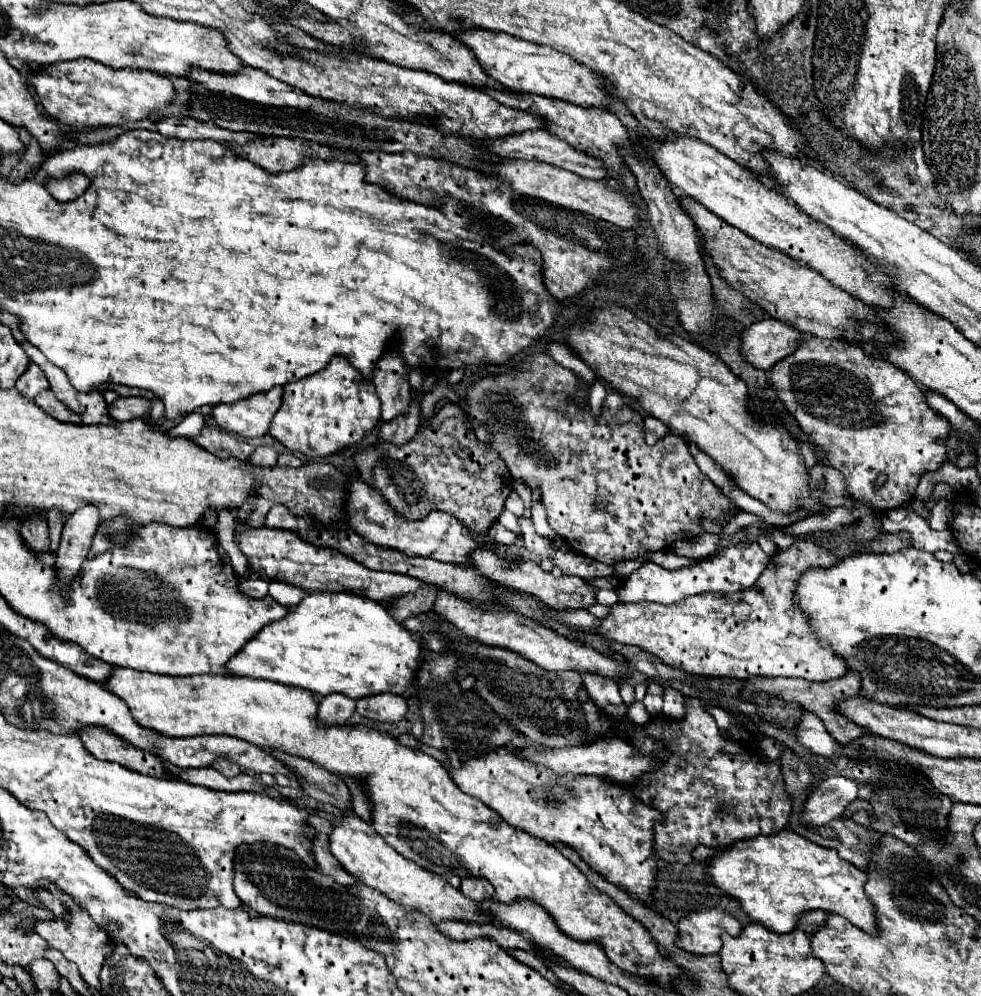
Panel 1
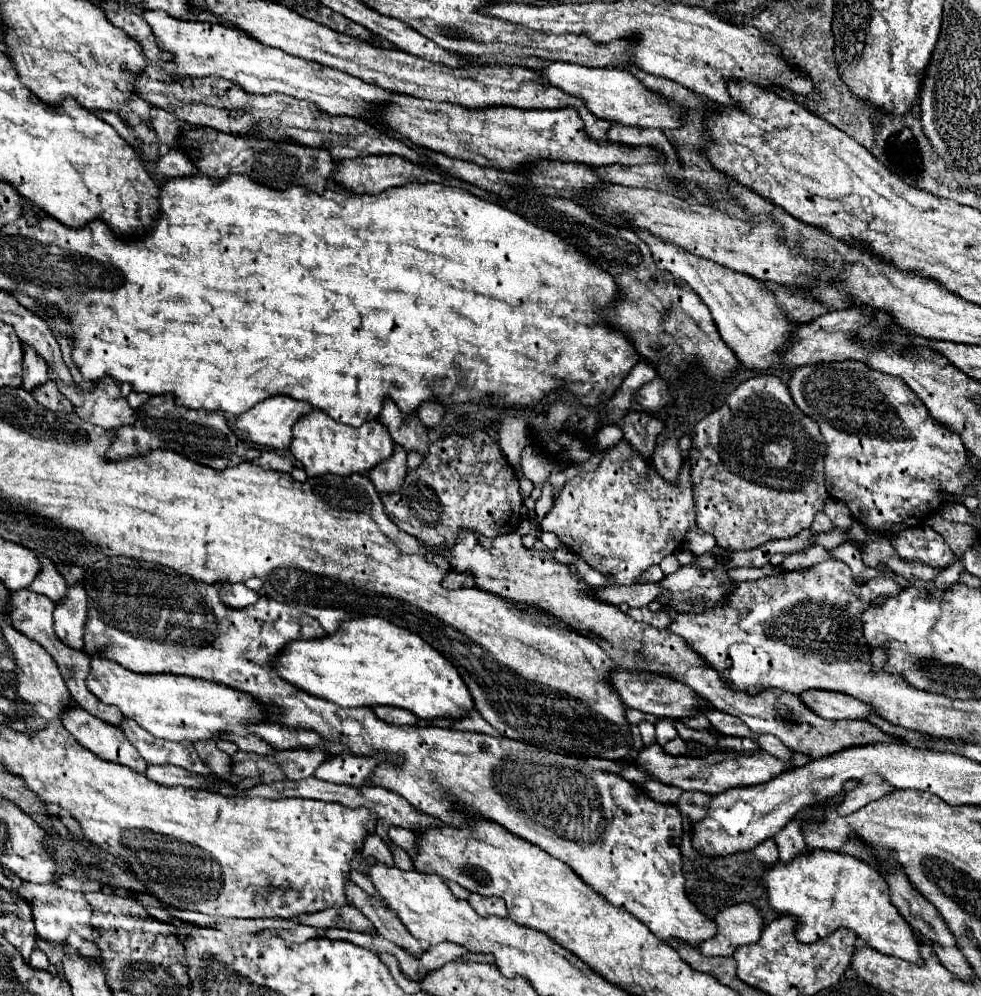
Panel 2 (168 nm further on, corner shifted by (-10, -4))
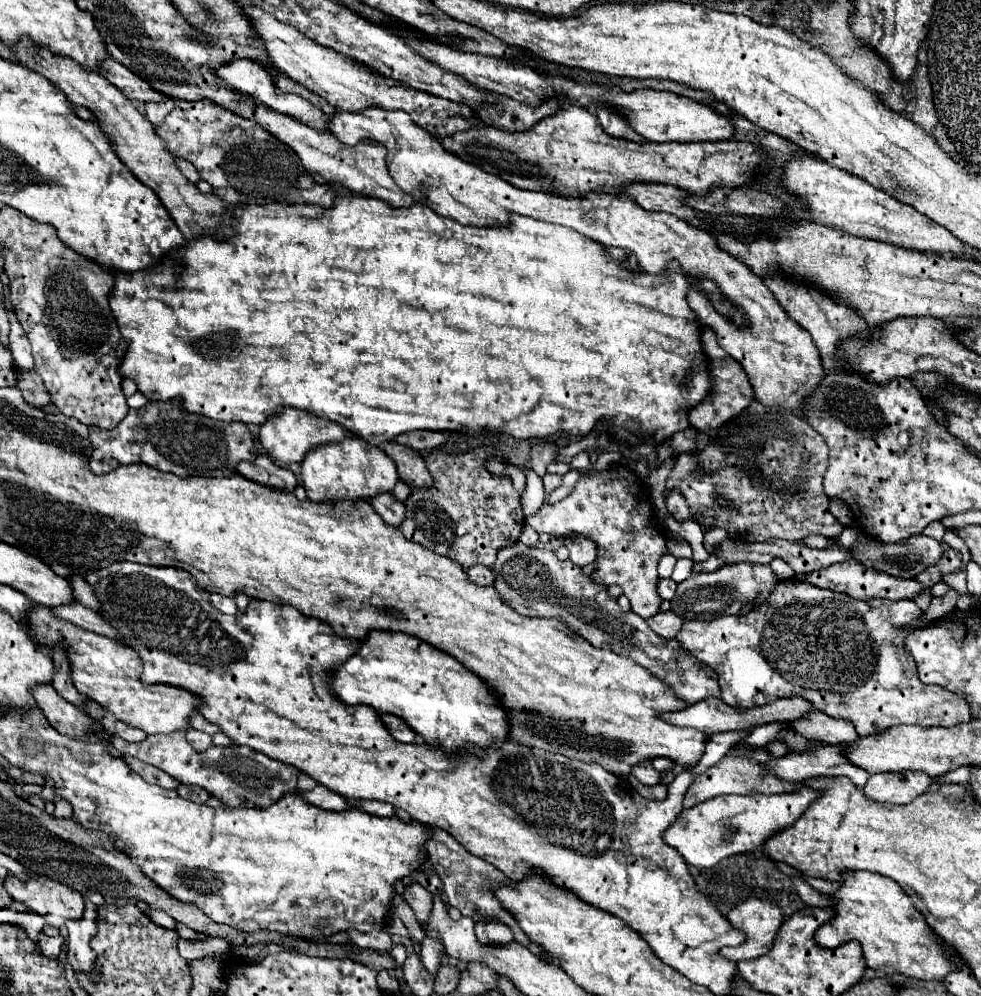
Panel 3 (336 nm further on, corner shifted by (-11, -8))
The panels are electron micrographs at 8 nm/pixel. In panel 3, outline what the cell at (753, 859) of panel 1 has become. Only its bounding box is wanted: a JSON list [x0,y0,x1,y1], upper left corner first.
[815,872,955,980]

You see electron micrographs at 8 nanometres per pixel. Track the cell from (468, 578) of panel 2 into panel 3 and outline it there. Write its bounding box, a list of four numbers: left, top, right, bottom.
[467,566,493,586]

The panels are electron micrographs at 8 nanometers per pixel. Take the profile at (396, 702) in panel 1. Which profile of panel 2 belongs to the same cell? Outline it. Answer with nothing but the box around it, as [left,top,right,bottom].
[372,706,418,726]

